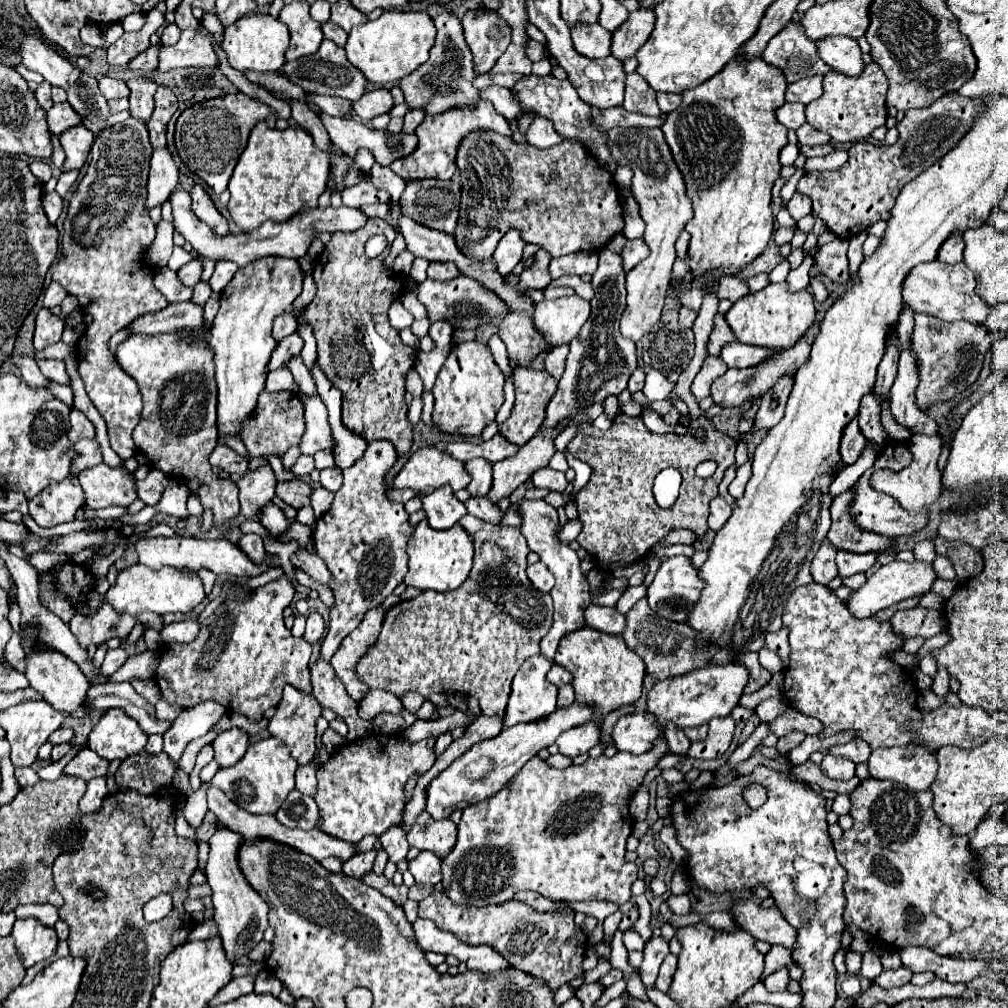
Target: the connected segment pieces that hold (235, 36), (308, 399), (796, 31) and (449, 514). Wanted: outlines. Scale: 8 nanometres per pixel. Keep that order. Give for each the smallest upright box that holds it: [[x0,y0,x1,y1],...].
[[222,14,290,72],[300,396,334,456],[762,22,832,82],[422,486,466,530]]

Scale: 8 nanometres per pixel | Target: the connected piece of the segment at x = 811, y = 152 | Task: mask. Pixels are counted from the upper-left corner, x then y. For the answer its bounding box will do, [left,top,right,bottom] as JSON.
[800,144,832,156]

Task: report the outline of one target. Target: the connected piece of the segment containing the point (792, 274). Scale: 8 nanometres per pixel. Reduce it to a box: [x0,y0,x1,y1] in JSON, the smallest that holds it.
[786,256,814,292]

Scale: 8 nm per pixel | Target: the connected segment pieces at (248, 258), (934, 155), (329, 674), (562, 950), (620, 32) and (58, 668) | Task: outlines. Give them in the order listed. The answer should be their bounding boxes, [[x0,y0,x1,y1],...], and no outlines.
[[170,192,366,268],[796,94,982,240],[310,660,372,740],[420,892,588,990],[612,8,656,60],[20,628,90,718]]

